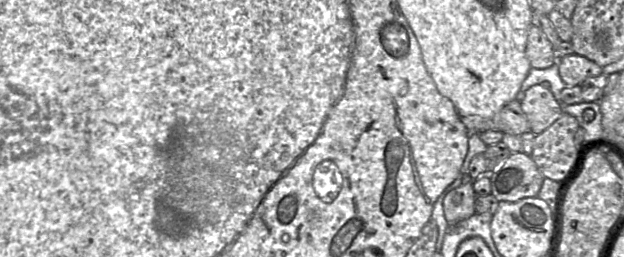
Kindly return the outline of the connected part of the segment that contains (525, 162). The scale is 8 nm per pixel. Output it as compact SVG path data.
M523 152L512 153L504 162L499 162L489 175L492 194L499 202L536 197L544 180L531 156Z

